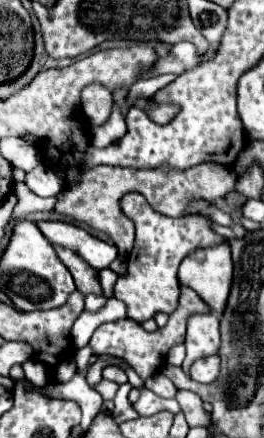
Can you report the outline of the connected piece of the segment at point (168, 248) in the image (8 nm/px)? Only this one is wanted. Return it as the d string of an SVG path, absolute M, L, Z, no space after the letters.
M137 192L125 194L121 200L121 208L135 222L137 238L135 238L135 246L129 256L129 272L127 276L119 276L115 284L115 298L125 302L129 320L137 320L137 324L143 324L145 320L153 318L157 312L171 314L177 308L177 300L179 300L177 270L179 270L181 260L191 250L219 244L219 240L225 240L225 238L217 236L211 230L209 218L205 216L185 216L185 218L163 216L151 210L147 200Z

